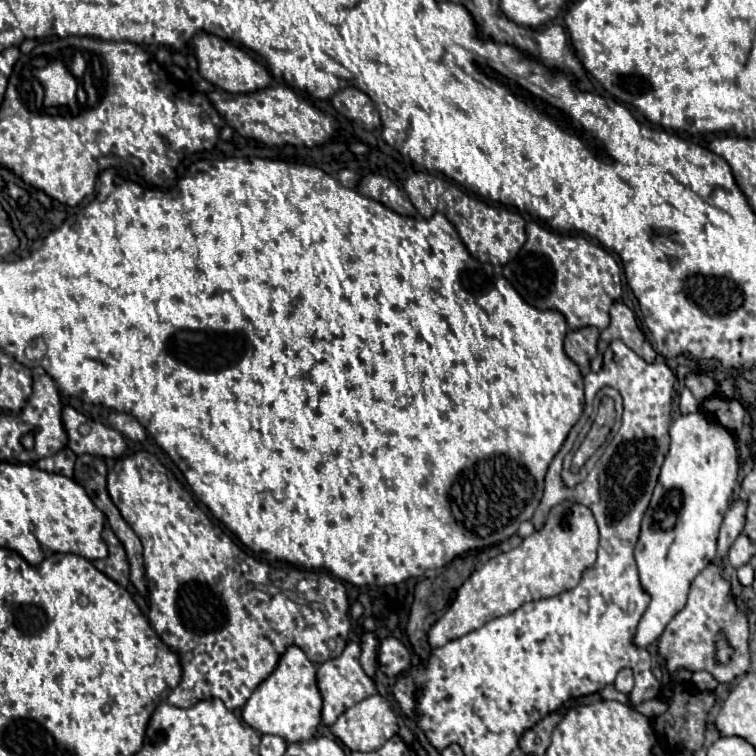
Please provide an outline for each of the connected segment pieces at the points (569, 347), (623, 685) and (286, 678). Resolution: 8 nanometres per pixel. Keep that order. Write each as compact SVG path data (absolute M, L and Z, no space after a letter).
M580 328L568 330L564 338L564 352L580 366L586 368L590 360L596 356L596 342L598 342L598 328Z
M624 668L620 674L618 674L618 680L616 680L616 688L620 692L630 692L634 686L634 678L632 678L632 672L628 668Z
M288 646L280 656L274 672L258 684L244 704L242 718L258 734L274 734L286 742L310 740L320 724L322 696L316 686L316 668L298 646Z

